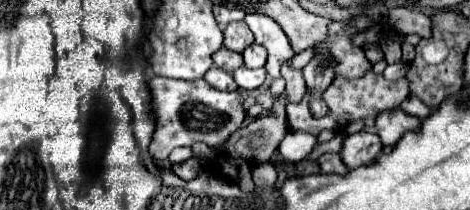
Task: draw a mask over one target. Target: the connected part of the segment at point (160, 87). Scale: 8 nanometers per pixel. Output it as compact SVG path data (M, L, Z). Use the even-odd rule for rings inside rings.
M154 76L148 86L152 98L152 116L156 122L148 152L154 160L166 160L176 146L192 146L194 142L218 146L242 126L242 120L246 116L246 110L242 106L244 98L240 92L220 92L202 78L188 82Z

